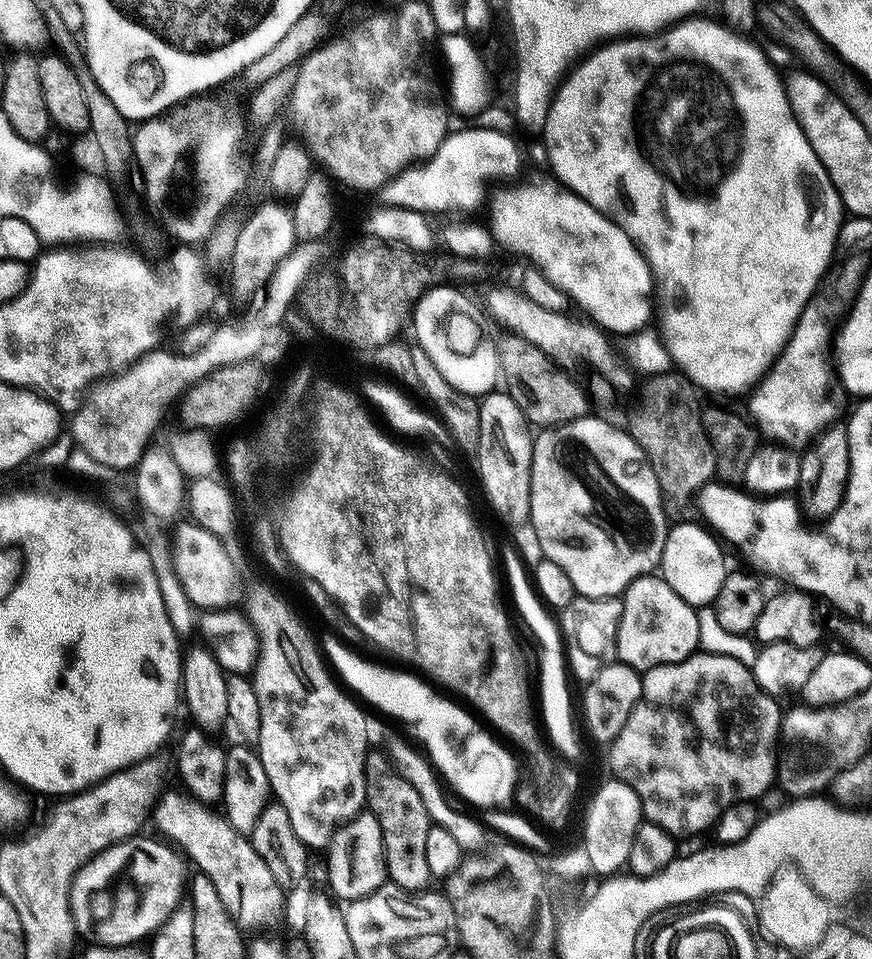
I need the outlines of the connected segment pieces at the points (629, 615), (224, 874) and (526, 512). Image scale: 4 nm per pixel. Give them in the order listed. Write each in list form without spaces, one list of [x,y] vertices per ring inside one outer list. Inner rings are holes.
[[[659,574],[645,576],[623,593],[622,618],[616,635],[616,660],[643,674],[649,668],[677,664],[701,647],[697,609],[687,604]]]
[[[164,790],[159,793],[154,805],[156,828],[161,832],[159,835],[175,845],[191,863],[193,860],[202,875],[214,882],[214,890],[218,890],[222,906],[226,906],[229,914],[236,917],[241,929],[256,928],[274,919],[284,904],[286,892],[278,882],[274,882],[274,874],[270,874],[266,862],[258,858],[258,850],[254,850],[251,839],[228,824],[219,811],[216,813],[187,791],[179,791]]]
[[[493,390],[481,397],[479,408],[479,446],[476,451],[478,472],[486,498],[493,510],[512,524],[531,517],[530,482],[532,481],[532,441],[528,420],[511,395]]]

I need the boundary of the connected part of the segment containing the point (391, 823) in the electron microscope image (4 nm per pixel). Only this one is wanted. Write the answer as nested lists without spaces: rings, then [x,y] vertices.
[[[397,775],[390,782],[391,788],[369,786],[366,790],[366,808],[378,818],[382,826],[384,857],[388,867],[388,880],[405,888],[408,892],[423,892],[433,879],[430,866],[426,862],[426,834],[430,827],[428,811],[414,786],[404,776]]]

